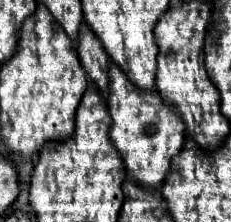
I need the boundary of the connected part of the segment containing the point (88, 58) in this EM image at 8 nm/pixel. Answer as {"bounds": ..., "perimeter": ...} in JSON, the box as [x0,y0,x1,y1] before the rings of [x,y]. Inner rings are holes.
{"bounds":[78,23,108,93],"perimeter":[[[84,23],[80,27],[80,35],[78,35],[78,55],[80,55],[80,63],[86,69],[90,81],[102,93],[106,93],[106,89],[108,89],[108,55],[104,53],[104,47],[100,45],[100,41],[96,41],[96,35]]]}

